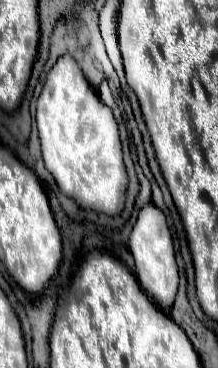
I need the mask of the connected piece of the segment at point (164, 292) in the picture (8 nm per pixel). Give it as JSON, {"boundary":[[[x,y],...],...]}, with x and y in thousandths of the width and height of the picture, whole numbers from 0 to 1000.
{"boundary":[[[674,549],[638,576],[638,592],[601,625],[592,679],[619,701],[619,745],[638,755],[647,783],[693,804],[693,815],[711,826],[729,826],[748,842],[775,842],[803,815],[812,777],[821,777],[803,674],[794,674],[784,630],[757,603],[757,582],[720,560],[702,560],[693,549]]]}

